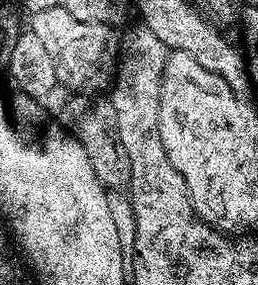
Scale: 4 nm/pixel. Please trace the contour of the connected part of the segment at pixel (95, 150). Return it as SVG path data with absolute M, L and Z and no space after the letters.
M57 83L45 99L45 108L50 120L75 137L81 147L85 147L85 155L89 155L89 163L93 163L93 171L97 171L97 179L104 187L119 191L130 186L129 155L125 155L125 147L119 145L117 111L113 111L110 99L87 91L69 89L66 85Z

